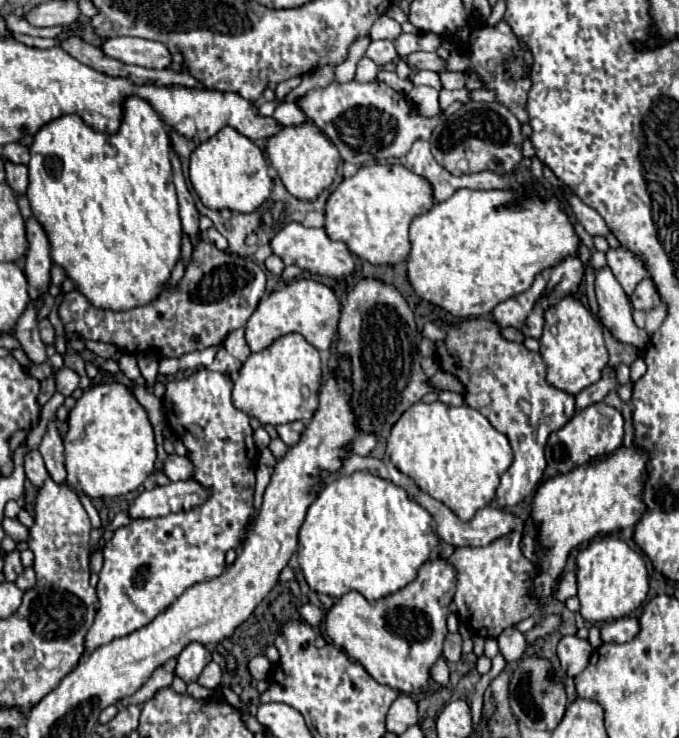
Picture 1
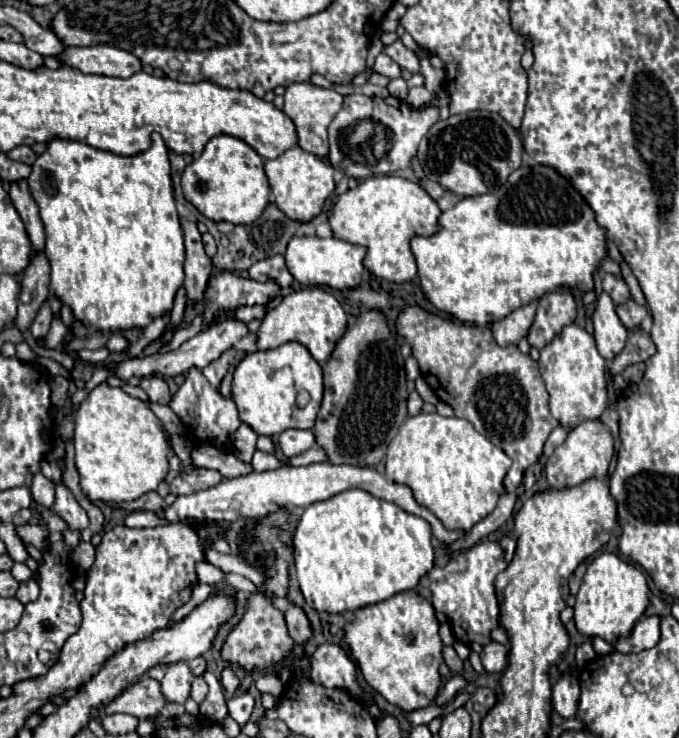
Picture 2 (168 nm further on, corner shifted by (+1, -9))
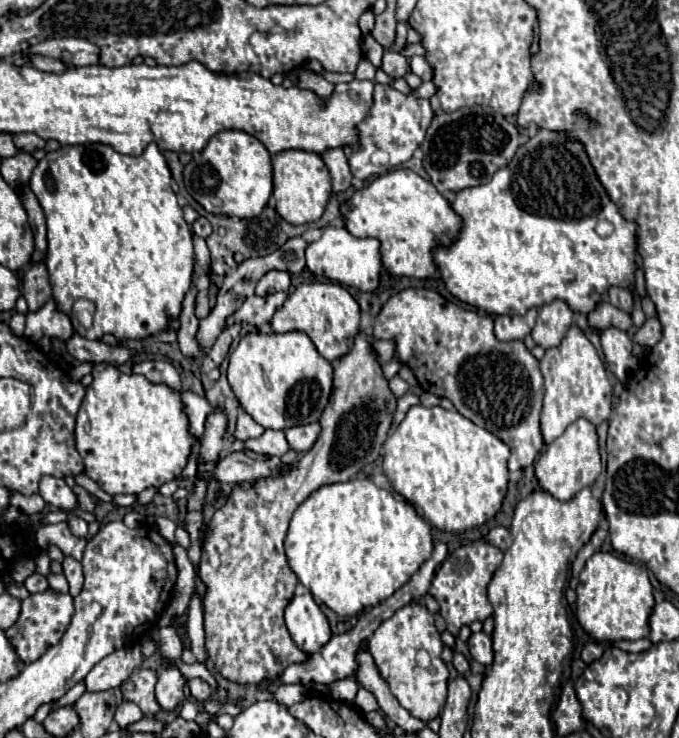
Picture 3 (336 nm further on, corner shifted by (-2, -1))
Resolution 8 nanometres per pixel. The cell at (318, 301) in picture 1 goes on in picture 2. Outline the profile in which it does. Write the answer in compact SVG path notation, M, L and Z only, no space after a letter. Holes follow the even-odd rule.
M319 287L299 289L283 297L283 301L277 307L267 311L257 331L257 349L267 351L287 341L299 341L309 349L309 353L319 365L325 365L329 359L329 349L333 351L333 345L339 341L341 333L345 333L345 325L347 325L347 313L331 293Z

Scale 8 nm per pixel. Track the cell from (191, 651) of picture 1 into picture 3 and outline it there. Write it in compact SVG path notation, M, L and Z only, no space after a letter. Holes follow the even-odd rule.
M174 665L166 667L164 671L158 673L156 701L164 711L172 711L182 703L182 699L184 699L184 691L182 691L184 683L186 683L186 677Z

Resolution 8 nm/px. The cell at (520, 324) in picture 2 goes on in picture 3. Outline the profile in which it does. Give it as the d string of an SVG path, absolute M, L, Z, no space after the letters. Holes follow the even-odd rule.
M530 309L524 317L520 317L520 315L516 315L516 317L498 315L494 319L494 335L500 341L512 341L512 339L522 341L534 329L536 317L538 317L538 309Z

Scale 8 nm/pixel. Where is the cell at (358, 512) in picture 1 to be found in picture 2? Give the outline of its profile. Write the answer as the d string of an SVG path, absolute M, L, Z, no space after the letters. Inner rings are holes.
M347 489L339 495L333 495L331 499L327 501L317 501L313 505L309 505L309 509L305 509L297 529L295 529L295 535L293 535L293 547L295 547L295 567L297 567L297 581L299 581L299 587L301 587L301 593L307 601L309 607L317 609L317 611L327 611L327 613L343 613L343 611L355 611L359 607L365 607L365 605L373 605L373 603L379 603L379 601L385 601L389 597L393 597L395 593L401 593L401 591L409 591L409 589L415 589L419 579L428 573L434 567L434 548L431 545L431 525L417 517L417 515L411 515L411 513L405 513L401 507L389 503L389 501L383 501L383 499L377 499L373 497L371 493L363 491L363 489Z

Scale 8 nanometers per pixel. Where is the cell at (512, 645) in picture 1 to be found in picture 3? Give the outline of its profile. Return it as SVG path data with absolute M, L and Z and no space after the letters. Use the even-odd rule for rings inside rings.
M472 633L468 639L468 649L474 661L482 663L482 665L490 665L492 663L492 641L486 633Z

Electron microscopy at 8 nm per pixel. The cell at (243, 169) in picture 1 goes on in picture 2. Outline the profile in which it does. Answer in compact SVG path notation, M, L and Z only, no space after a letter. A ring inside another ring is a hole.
M217 135L205 145L201 157L185 167L181 187L185 199L211 221L249 225L269 203L269 183L263 171L263 159L253 147L231 135Z

